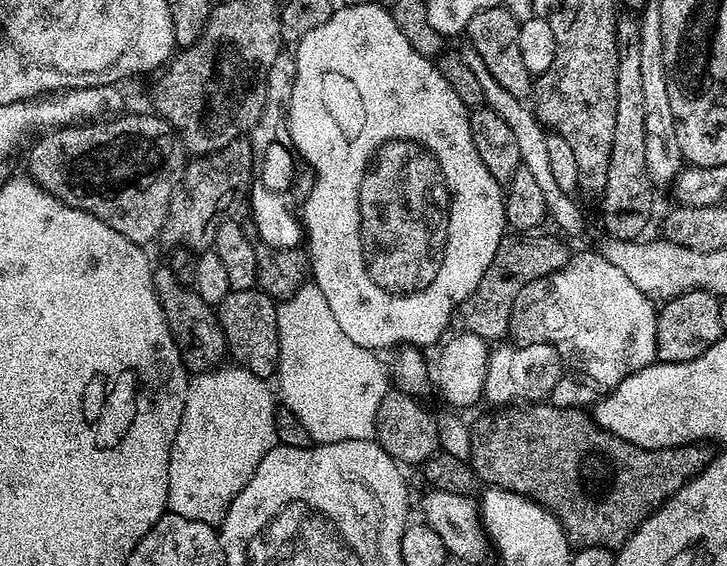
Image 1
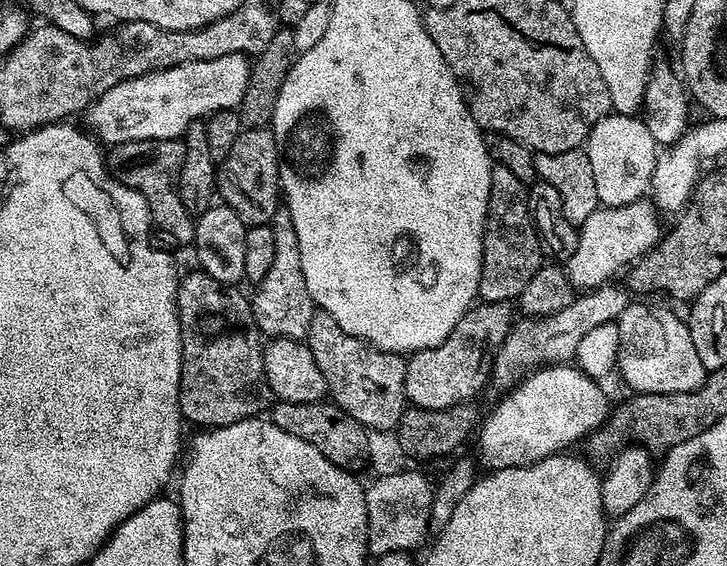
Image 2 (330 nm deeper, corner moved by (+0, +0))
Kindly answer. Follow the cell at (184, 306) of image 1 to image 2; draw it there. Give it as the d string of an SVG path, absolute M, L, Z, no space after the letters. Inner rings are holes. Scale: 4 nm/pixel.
M188 270L180 276L180 285L178 286L178 294L176 295L176 313L180 319L180 333L182 334L182 374L180 375L180 414L185 421L188 420L192 424L201 424L199 427L204 430L214 428L225 428L234 422L242 422L243 420L255 420L261 414L269 411L270 405L273 403L274 397L268 379L266 378L266 370L264 369L264 350L262 347L262 336L256 326L256 320L252 317L252 305L249 297L240 293L241 289L236 286L229 286L218 282L214 278L210 278L202 270Z

